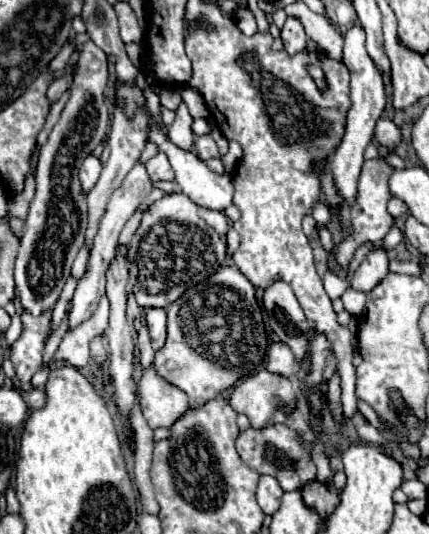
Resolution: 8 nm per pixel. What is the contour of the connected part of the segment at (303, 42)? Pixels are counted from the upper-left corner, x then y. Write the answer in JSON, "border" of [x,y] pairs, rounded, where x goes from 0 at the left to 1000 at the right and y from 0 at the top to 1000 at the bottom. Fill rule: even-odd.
{"border":[[[671,32],[657,58],[653,58],[653,73],[662,81],[662,96],[671,103],[690,103],[704,99],[718,88],[718,69],[704,54],[704,43],[685,32]]]}

